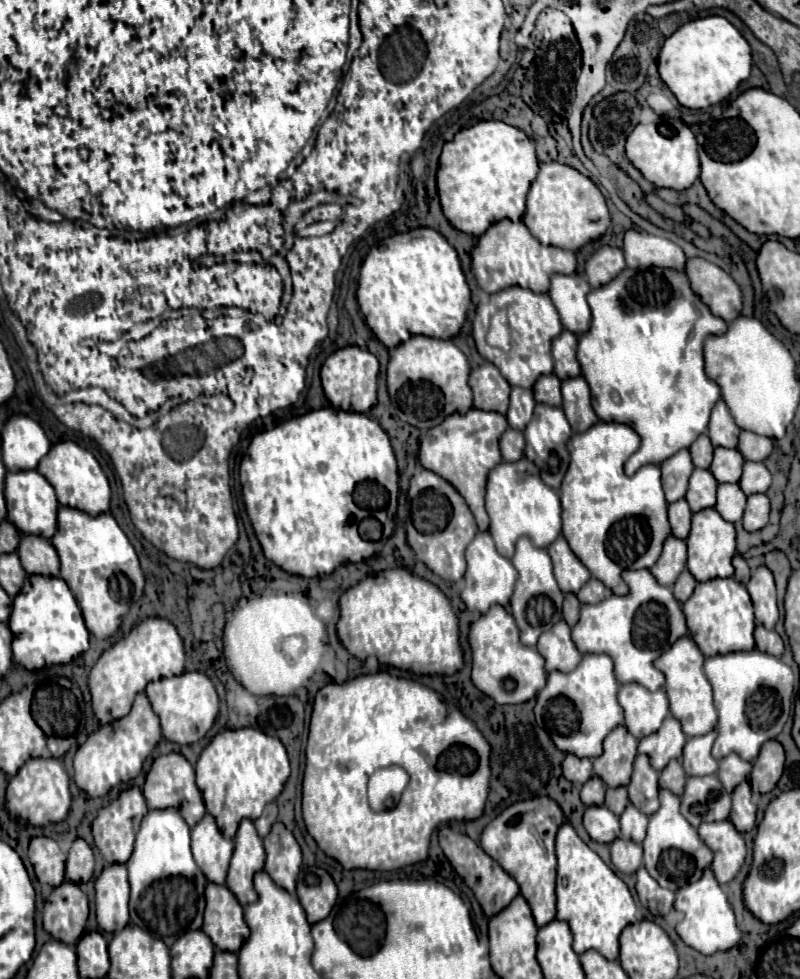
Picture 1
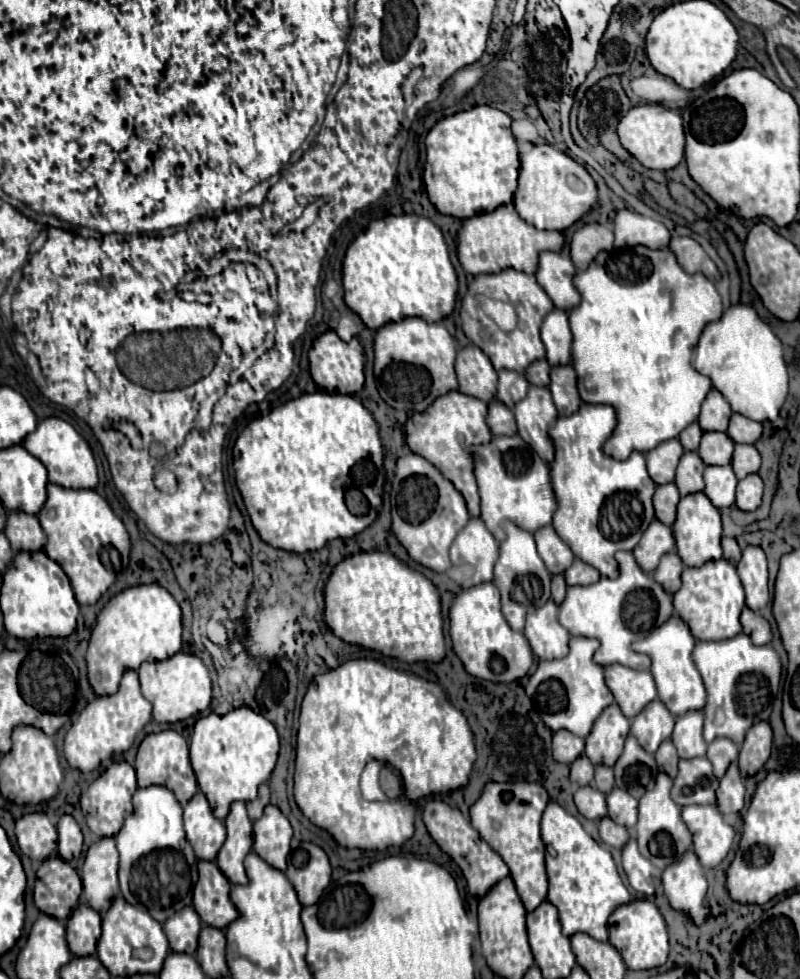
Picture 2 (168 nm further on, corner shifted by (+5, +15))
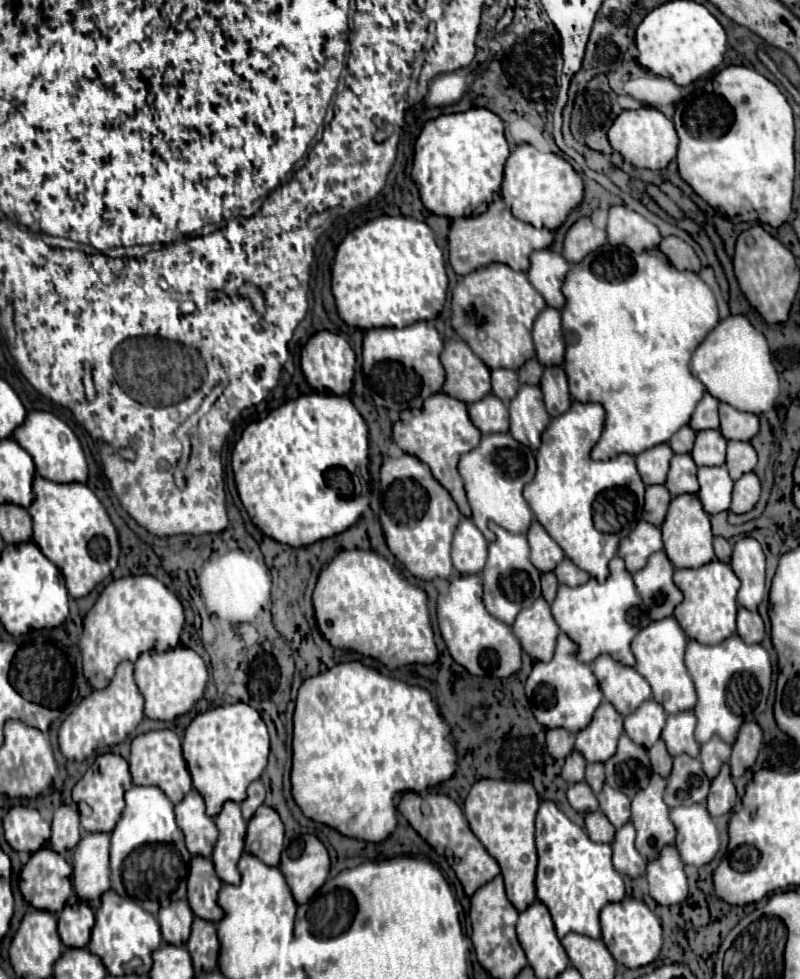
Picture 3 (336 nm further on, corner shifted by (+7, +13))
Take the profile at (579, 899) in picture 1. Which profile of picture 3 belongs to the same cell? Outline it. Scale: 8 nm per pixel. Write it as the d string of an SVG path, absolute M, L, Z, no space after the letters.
M541 801L541 807L537 811L537 855L539 855L539 869L537 869L537 899L545 903L545 907L551 911L555 933L559 939L563 939L569 931L599 939L601 937L601 925L599 925L599 913L605 905L623 901L625 887L621 875L615 871L611 857L611 845L607 843L595 843L589 839L589 835L571 823L553 801Z

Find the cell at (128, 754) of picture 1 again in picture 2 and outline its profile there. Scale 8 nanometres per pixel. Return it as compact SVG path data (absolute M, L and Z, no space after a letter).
M127 669L127 673L121 679L119 691L107 697L95 697L87 707L81 711L79 719L71 725L71 729L65 735L63 753L71 767L81 769L83 773L89 773L101 765L101 761L127 751L135 735L151 721L151 703L141 695L139 689L139 677L137 671Z

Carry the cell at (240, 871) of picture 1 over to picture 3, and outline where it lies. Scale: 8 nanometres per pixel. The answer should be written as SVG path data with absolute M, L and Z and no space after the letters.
M227 801L223 805L223 811L215 817L215 823L219 829L219 839L211 859L213 859L217 877L223 883L237 885L241 881L237 861L243 853L245 833L247 833L247 823L241 815L241 807L235 801Z

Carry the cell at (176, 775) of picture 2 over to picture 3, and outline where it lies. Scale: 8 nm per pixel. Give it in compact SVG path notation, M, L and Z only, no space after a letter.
M149 731L137 735L131 743L131 757L129 757L129 771L133 777L133 785L155 785L159 787L173 803L179 803L191 789L191 775L187 771L187 763L183 759L181 739L169 731Z

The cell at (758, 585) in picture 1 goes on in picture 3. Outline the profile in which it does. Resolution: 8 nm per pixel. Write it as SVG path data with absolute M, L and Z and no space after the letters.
M753 537L739 539L733 547L731 567L741 581L737 603L755 613L765 595L766 557L761 545Z

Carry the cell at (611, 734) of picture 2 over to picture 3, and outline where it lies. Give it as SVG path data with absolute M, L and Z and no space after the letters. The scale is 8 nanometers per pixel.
M603 701L601 707L597 707L589 727L585 727L585 731L577 735L575 749L581 751L581 755L589 763L593 761L605 763L615 755L621 733L623 733L623 717L615 711L611 703Z

